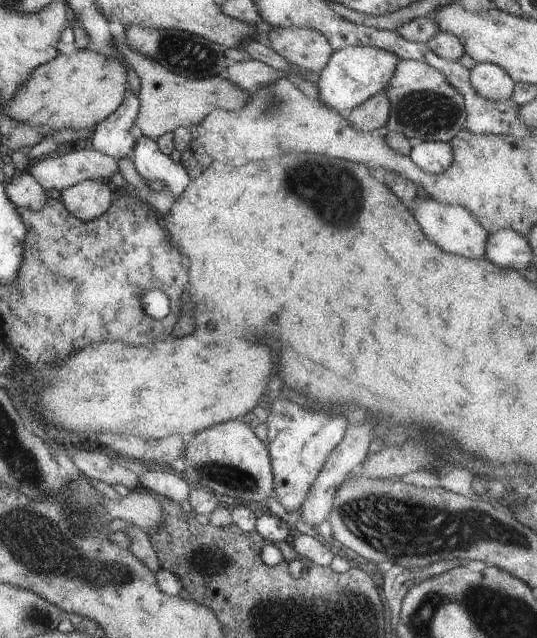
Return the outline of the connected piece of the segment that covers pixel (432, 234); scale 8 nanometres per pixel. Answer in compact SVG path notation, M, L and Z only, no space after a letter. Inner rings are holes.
M430 196L428 199L416 198L413 201L415 201L414 207L410 210L430 242L440 246L448 254L458 254L458 256L466 256L466 258L485 258L485 242L489 232L468 209L460 205L438 202Z

